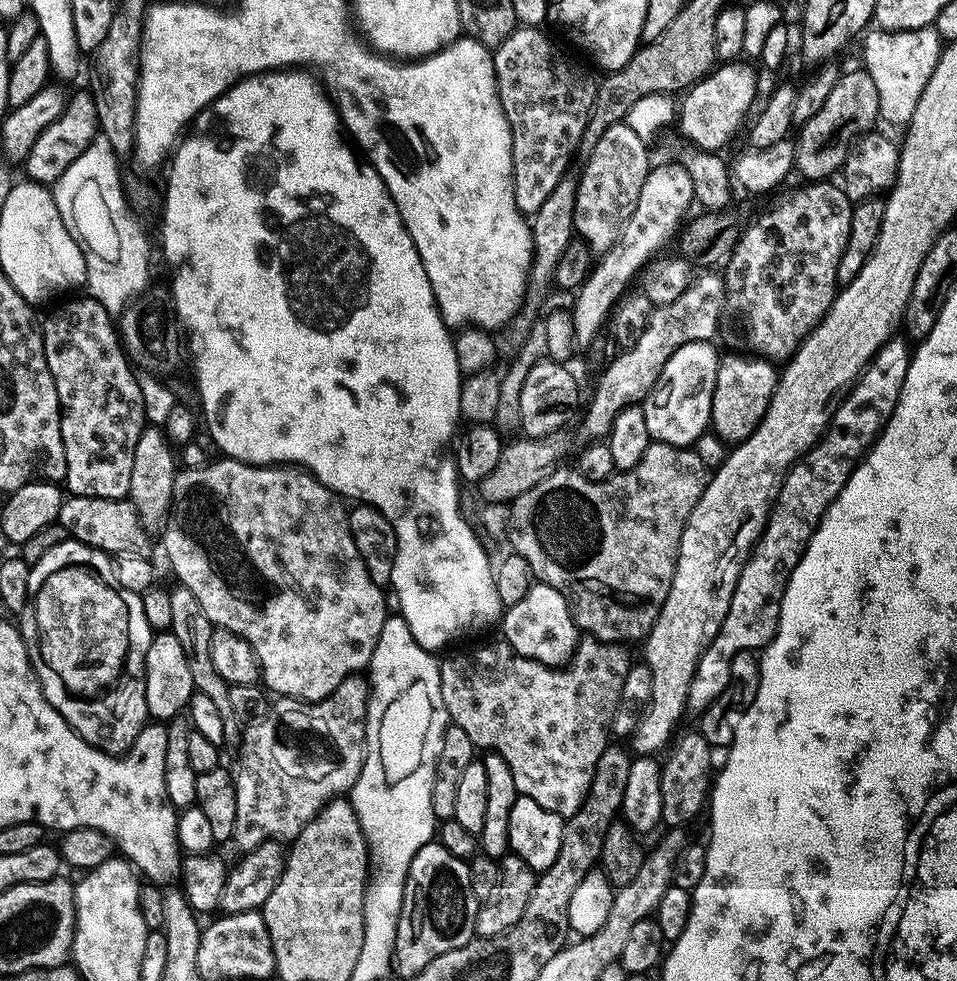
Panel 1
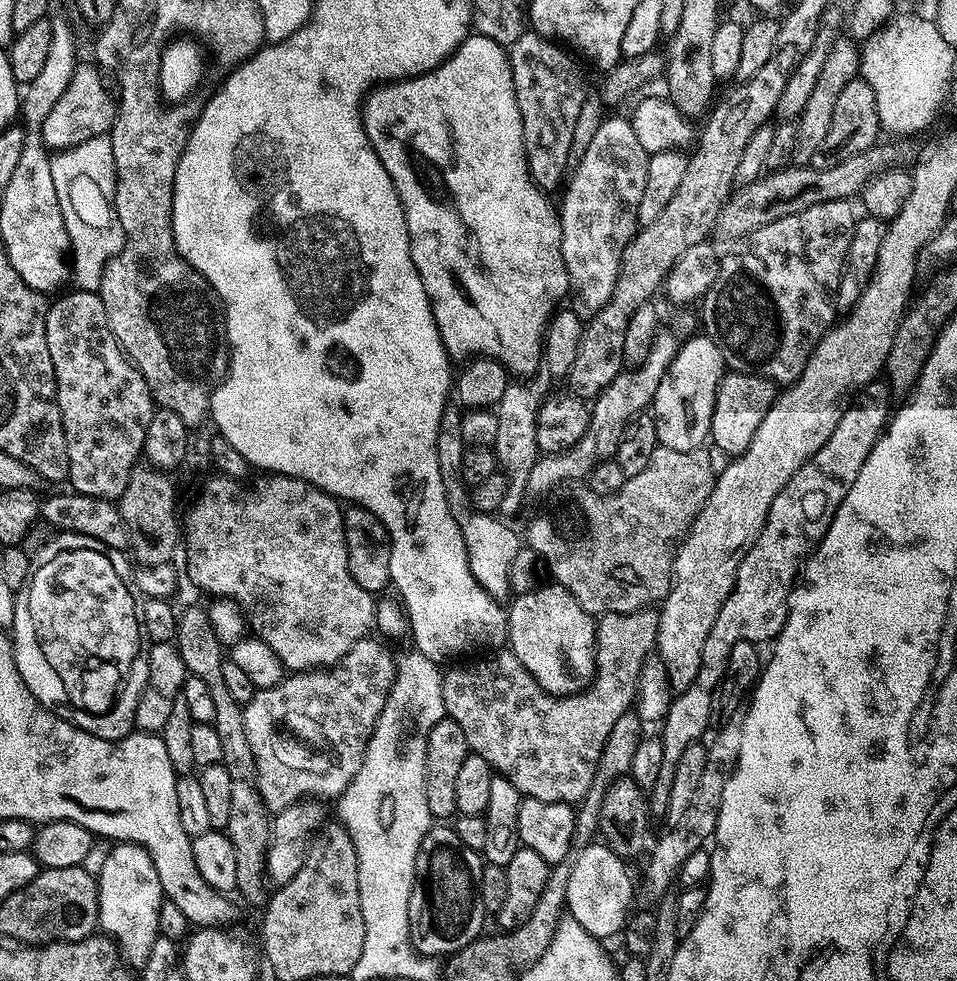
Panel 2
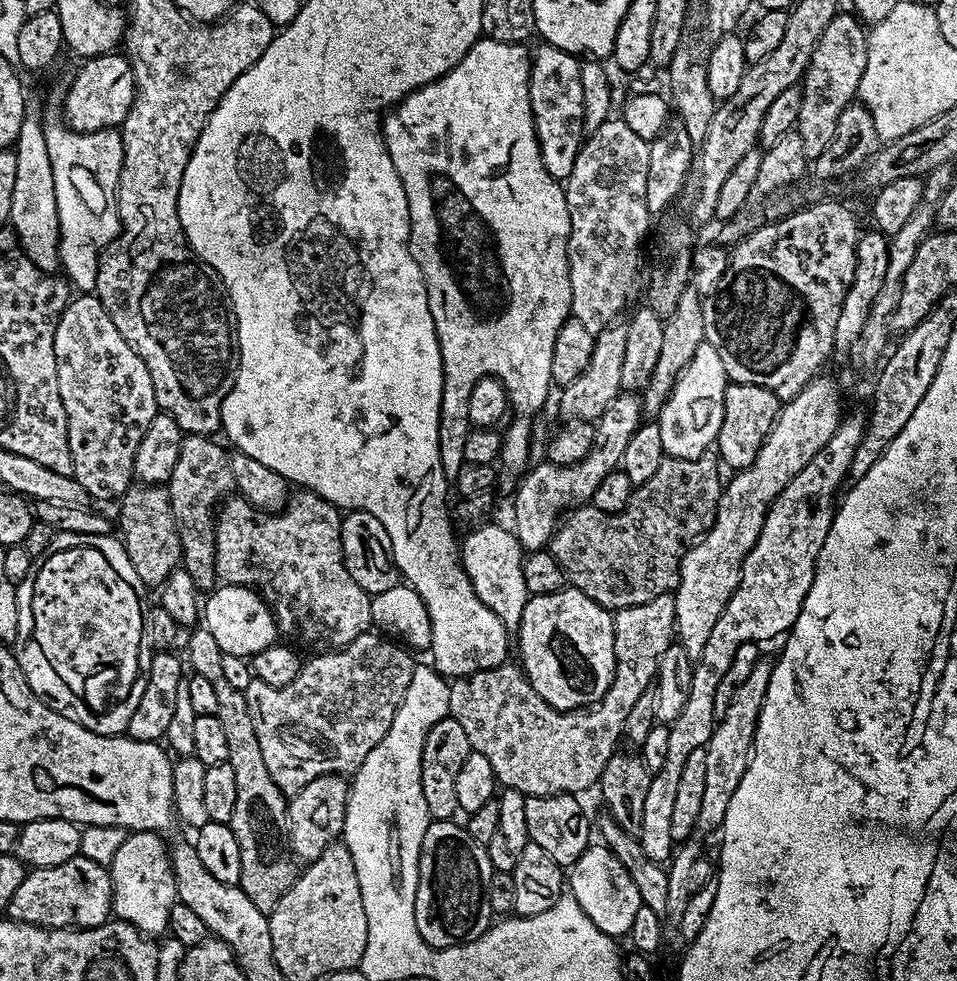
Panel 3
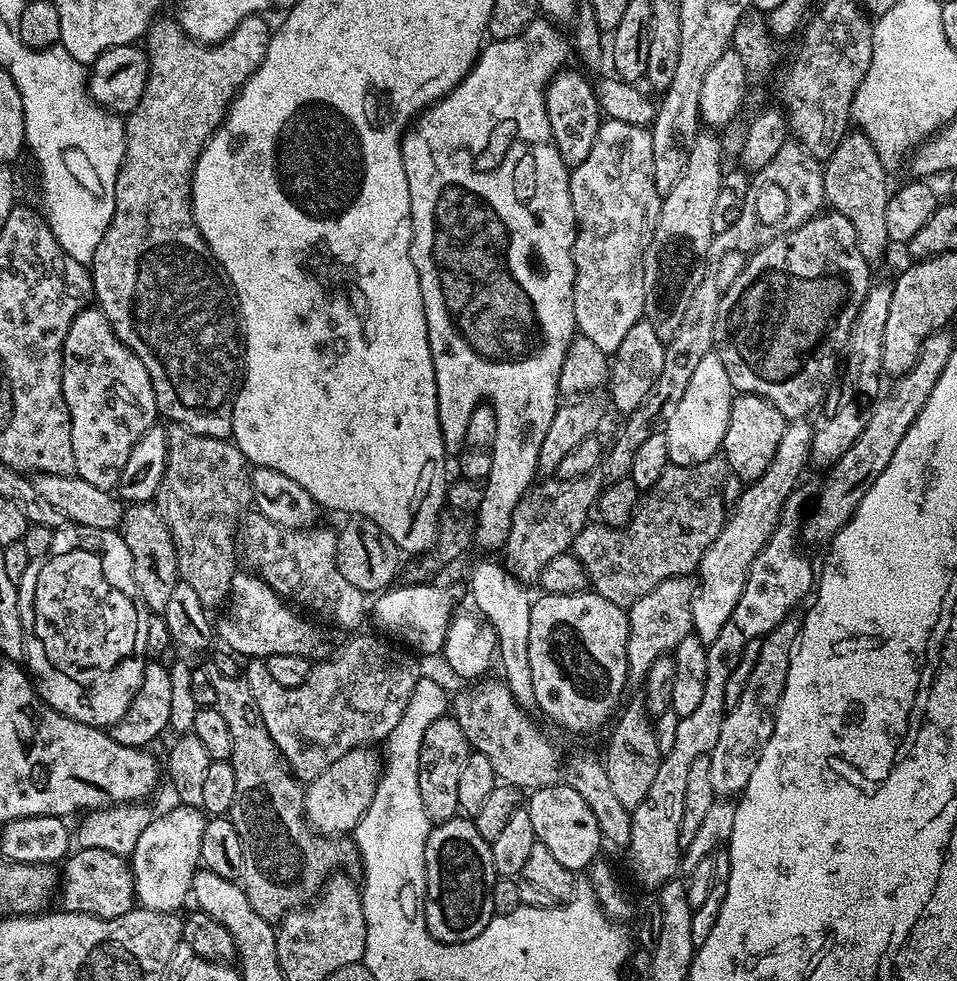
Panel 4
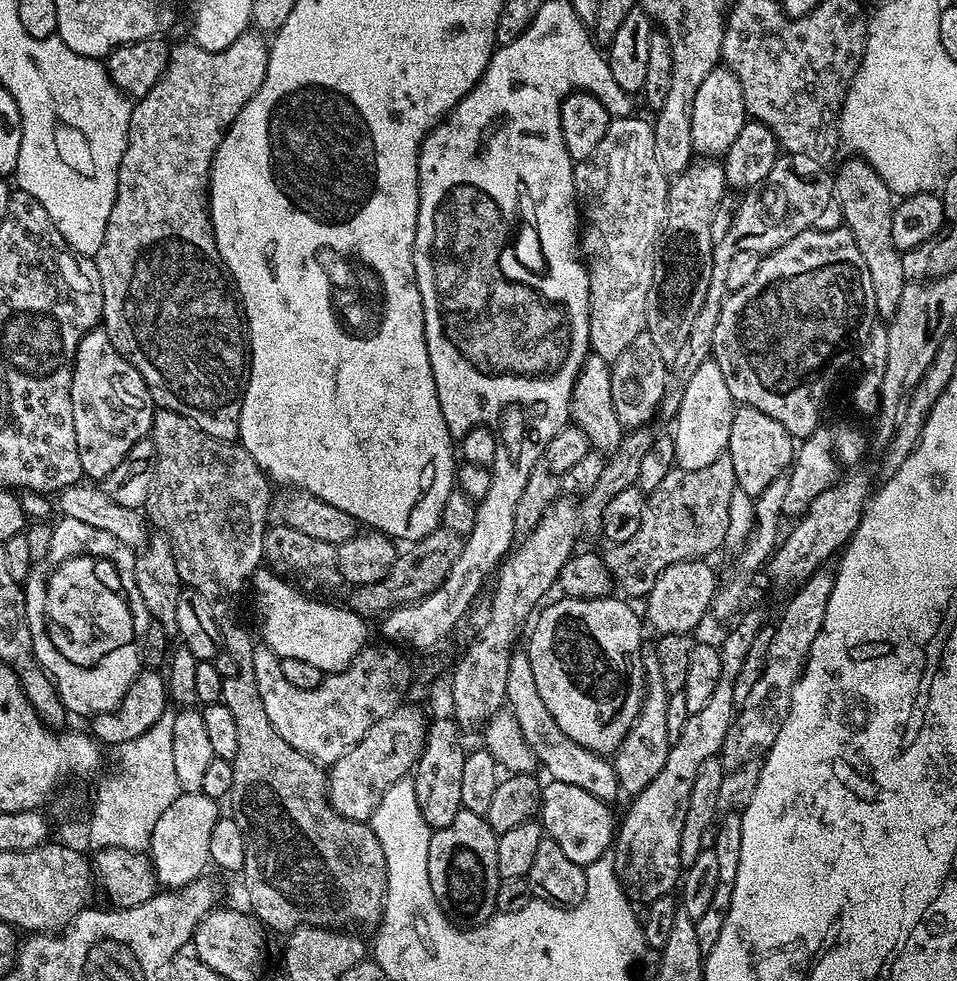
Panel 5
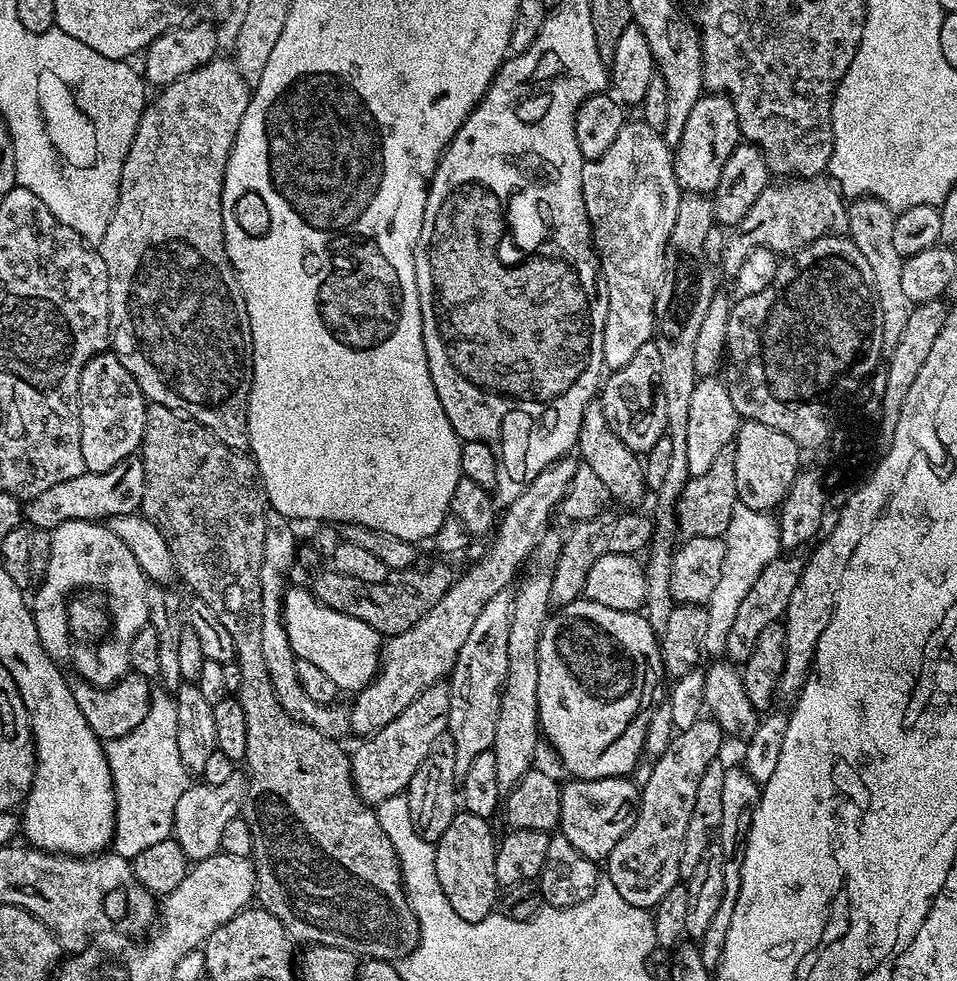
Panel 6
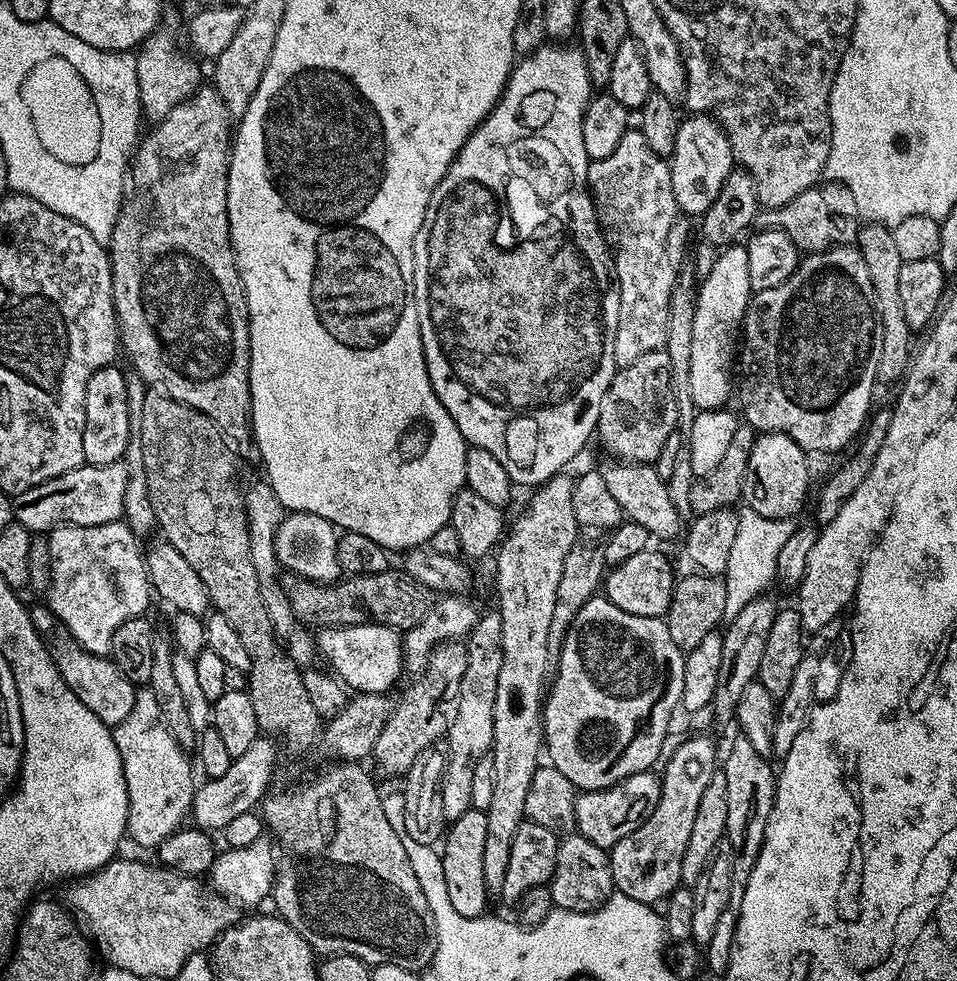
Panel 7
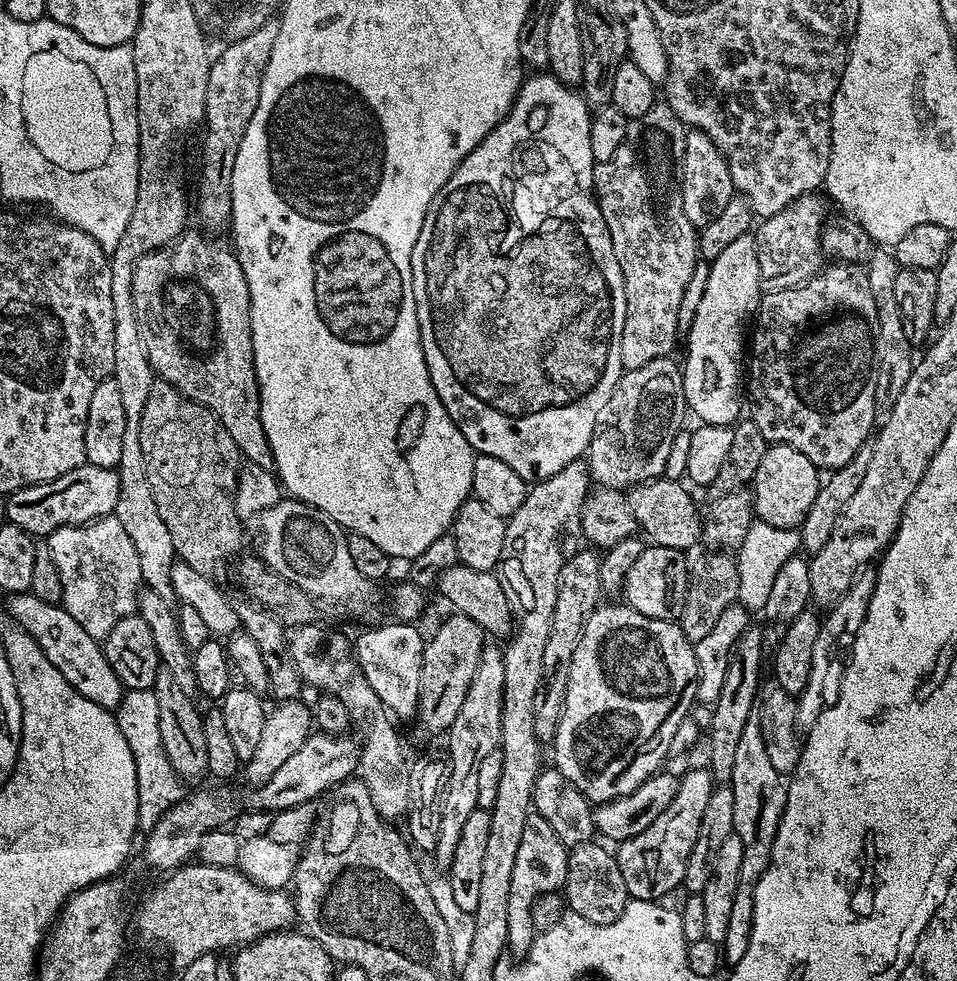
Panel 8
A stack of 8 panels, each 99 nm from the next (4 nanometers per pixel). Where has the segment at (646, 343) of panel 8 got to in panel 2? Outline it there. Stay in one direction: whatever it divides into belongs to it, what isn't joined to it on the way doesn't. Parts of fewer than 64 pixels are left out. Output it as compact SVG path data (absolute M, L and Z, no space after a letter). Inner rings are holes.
M605 118L598 126L586 154L571 169L567 181L568 193L564 196L564 205L559 205L560 249L569 272L570 292L576 295L574 310L581 318L591 318L614 294L614 282L618 282L618 270L626 246L638 231L638 206L642 202L642 190L646 190L646 166L650 153L642 150L631 123L625 120Z

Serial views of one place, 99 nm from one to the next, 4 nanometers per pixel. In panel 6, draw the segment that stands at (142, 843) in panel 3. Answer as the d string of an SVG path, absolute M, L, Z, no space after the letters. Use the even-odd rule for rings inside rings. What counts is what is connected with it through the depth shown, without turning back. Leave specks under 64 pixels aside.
M243 775L232 776L222 786L210 786L203 782L189 783L186 794L178 798L178 807L174 810L172 836L180 849L188 855L189 861L205 860L220 851L222 826L237 819L244 807L246 780Z

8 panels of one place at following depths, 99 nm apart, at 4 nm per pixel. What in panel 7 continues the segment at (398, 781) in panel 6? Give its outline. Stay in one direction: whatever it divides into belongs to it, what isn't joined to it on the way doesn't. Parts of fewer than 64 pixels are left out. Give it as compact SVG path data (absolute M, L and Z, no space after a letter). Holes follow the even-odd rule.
M459 639L449 640L447 644L437 644L430 654L428 664L419 673L420 681L405 694L393 707L392 717L386 722L378 742L374 746L371 759L388 776L403 778L410 766L424 752L433 747L435 740L443 741L448 735L448 728L454 722L460 691L462 674L466 674L468 658L467 643Z

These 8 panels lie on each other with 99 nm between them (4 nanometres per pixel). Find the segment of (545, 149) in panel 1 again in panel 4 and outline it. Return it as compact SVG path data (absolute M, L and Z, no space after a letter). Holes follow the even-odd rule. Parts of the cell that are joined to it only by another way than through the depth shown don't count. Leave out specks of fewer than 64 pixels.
M561 70L552 77L548 89L544 91L546 102L546 118L550 118L550 134L556 144L562 162L569 169L577 168L586 162L586 154L590 154L590 146L594 146L594 138L598 138L598 130L602 123L600 97L596 95L593 81L583 76L585 73Z

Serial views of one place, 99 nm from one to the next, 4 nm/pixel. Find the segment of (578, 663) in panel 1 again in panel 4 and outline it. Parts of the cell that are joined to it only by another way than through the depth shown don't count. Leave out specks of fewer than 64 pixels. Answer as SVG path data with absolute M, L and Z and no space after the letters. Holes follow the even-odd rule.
M672 576L664 580L650 594L636 600L627 609L628 613L628 679L644 682L654 658L667 655L676 649L678 642L692 631L692 597L694 584L689 577ZM488 678L465 688L468 688L465 692L454 696L454 719L458 726L462 726L462 734L466 734L469 749L486 754L490 766L494 766L497 781L513 784L521 790L535 790L561 779L560 756L555 746L548 741L547 734L528 717L529 713L515 700L504 682L495 684L492 678Z

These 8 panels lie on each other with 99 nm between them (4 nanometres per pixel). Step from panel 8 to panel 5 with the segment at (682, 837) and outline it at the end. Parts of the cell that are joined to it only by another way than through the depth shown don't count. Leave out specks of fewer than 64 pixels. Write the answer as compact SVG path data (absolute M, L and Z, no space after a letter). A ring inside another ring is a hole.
M752 608L741 618L740 625L718 644L720 676L716 679L710 698L689 715L686 726L682 726L682 734L678 734L678 738L671 741L666 754L666 766L662 766L662 771L655 776L654 782L650 782L650 786L646 786L646 790L631 797L632 805L629 806L624 820L622 816L619 821L614 837L616 876L620 879L620 886L629 901L637 905L646 906L654 902L654 898L669 895L681 879L682 822L686 822L690 790L694 787L694 778L698 778L698 769L701 768L702 762L706 762L706 758L711 756L719 756L722 742L732 728L738 711L737 705L734 704L734 678L738 678L742 662L746 662L750 642L765 624L763 614Z

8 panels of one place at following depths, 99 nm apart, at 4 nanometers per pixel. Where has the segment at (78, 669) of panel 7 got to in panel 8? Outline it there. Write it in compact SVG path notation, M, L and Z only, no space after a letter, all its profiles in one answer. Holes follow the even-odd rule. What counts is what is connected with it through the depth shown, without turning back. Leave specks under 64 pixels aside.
M30 590L11 593L7 600L7 615L17 624L21 624L26 634L34 638L34 642L38 642L46 658L50 658L50 662L58 666L58 674L62 674L62 678L66 678L66 682L70 682L70 686L74 686L78 694L82 694L82 698L90 698L90 702L98 702L98 706L109 710L119 708L126 689L121 684L118 674L110 670L110 662L106 662L101 641L86 634L86 630L82 630L82 626L78 626L78 622L70 618L63 606L42 602L42 598L38 598Z

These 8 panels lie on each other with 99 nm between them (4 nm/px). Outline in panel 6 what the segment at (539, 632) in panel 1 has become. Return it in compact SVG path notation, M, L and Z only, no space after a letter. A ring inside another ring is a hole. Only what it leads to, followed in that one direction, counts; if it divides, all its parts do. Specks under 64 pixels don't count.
M583 598L557 607L549 615L538 644L540 731L560 756L563 771L569 777L597 780L632 774L640 756L645 755L646 730L665 688L666 673L664 659L660 656L660 640L647 615L610 610L610 606Z

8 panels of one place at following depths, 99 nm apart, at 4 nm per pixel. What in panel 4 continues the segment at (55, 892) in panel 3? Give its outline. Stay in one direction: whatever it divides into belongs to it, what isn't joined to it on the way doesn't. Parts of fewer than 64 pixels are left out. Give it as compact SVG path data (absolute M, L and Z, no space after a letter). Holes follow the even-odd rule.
M77 847L63 861L62 867L64 867L64 872L62 868L62 883L58 888L58 900L60 896L61 902L64 903L61 904L63 911L81 912L87 916L96 916L99 920L118 918L122 914L132 911L136 900L136 887L134 886L132 869L125 857L110 854L110 850L90 850L89 848Z

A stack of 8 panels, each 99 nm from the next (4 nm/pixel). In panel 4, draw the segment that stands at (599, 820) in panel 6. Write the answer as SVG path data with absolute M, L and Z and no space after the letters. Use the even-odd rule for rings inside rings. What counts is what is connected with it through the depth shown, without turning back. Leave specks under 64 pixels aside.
M567 782L537 788L529 796L532 797L529 800L527 797L526 807L537 841L544 844L546 850L550 850L550 854L554 854L554 858L566 866L566 870L580 874L585 867L585 871L599 857L596 855L602 845L598 818L594 818L594 810L590 810L586 798L582 798L582 794L578 794L578 790L574 790Z

